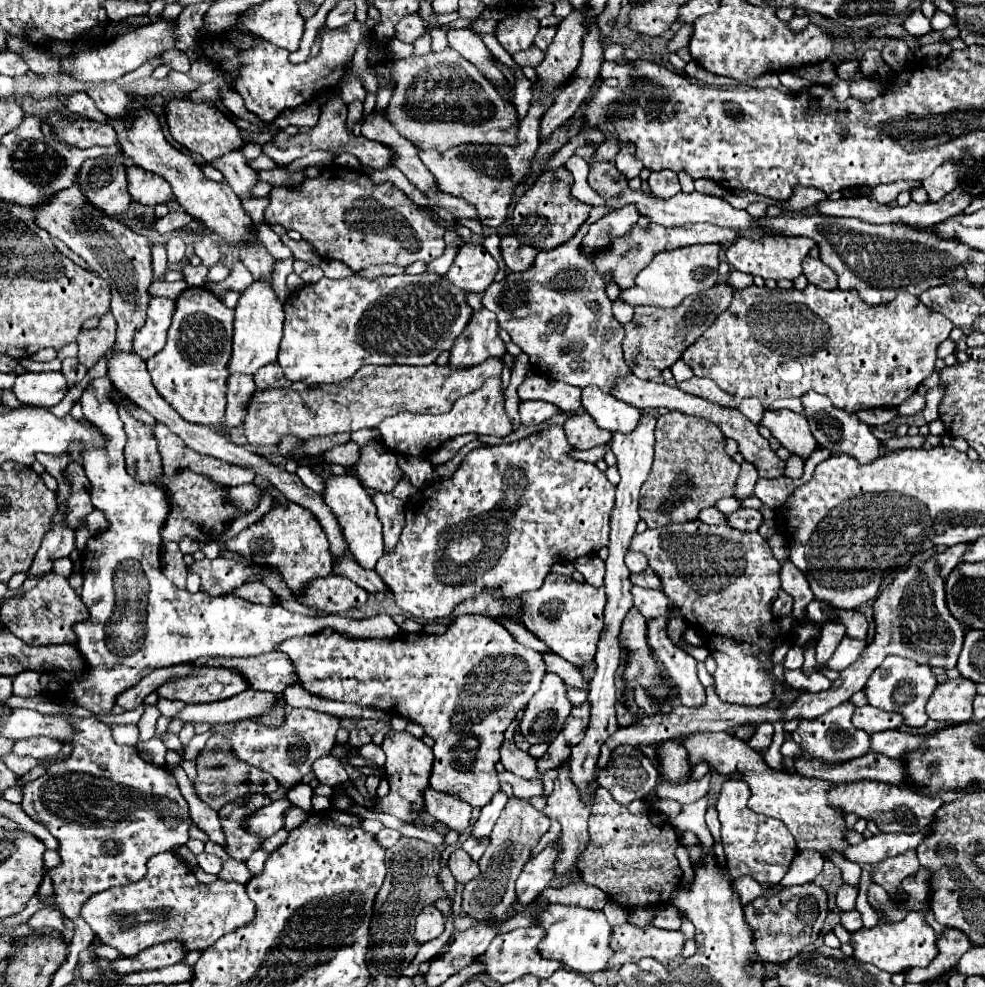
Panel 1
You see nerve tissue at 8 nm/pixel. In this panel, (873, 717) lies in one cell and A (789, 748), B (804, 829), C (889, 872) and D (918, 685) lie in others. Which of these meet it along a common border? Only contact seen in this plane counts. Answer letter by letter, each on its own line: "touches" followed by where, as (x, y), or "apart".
A: apart
B: apart
C: apart
D: touches (888, 711)

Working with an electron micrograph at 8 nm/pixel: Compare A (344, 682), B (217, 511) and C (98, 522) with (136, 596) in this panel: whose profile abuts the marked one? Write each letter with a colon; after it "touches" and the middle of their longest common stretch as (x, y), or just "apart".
A: touches (366, 637)
B: touches (167, 511)
C: touches (106, 519)

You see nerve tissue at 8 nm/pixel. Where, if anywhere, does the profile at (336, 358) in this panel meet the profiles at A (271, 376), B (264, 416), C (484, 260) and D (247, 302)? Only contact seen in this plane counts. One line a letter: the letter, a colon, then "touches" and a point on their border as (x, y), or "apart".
A: touches (283, 371)
B: touches (361, 368)
C: touches (455, 285)
D: touches (282, 330)

